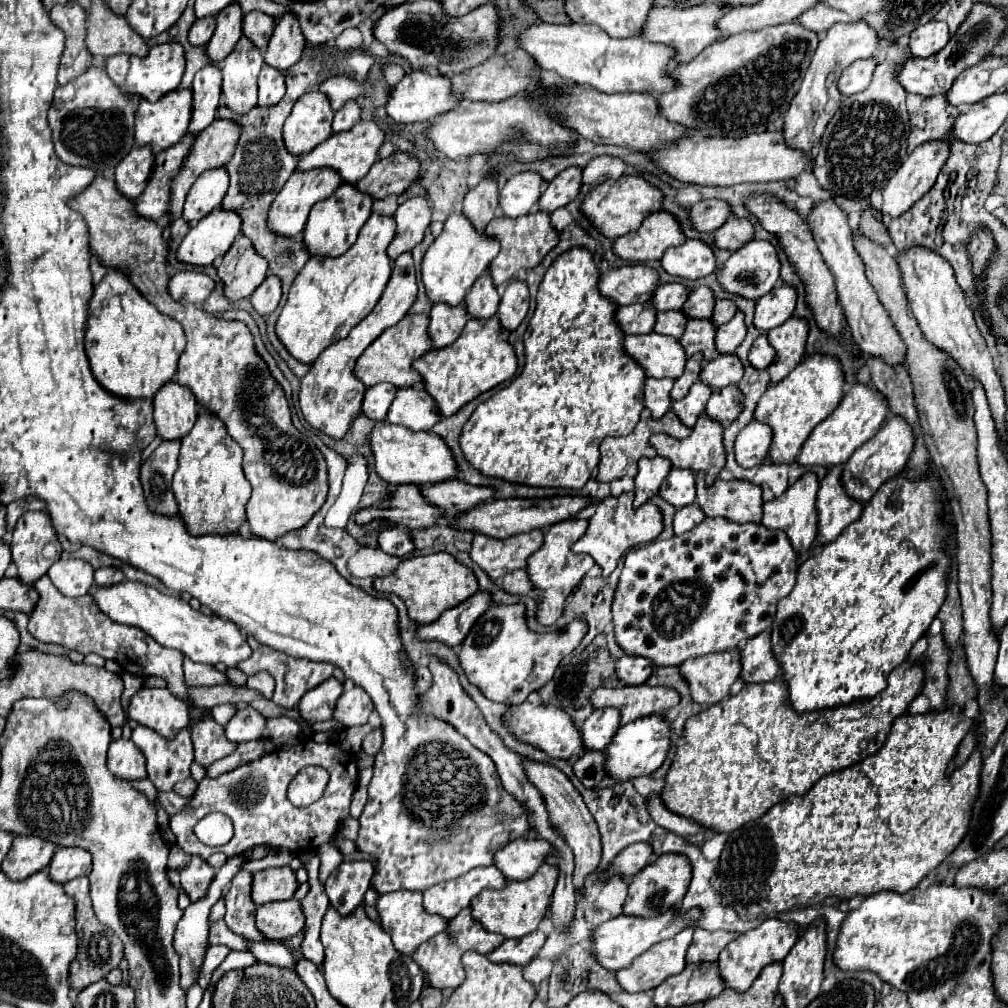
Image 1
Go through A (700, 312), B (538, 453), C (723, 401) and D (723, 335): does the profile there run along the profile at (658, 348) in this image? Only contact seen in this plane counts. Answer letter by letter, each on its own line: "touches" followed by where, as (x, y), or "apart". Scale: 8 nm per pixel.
A: apart
B: touches (632, 358)
C: apart
D: apart

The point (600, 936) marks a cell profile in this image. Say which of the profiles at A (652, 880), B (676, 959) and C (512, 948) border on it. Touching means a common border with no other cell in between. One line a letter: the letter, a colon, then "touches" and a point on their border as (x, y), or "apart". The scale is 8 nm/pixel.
A: touches (648, 916)
B: touches (653, 946)
C: apart

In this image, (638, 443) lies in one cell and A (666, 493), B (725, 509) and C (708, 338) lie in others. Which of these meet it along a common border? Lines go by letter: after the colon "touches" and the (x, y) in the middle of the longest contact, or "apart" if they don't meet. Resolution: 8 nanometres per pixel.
A: apart
B: apart
C: apart

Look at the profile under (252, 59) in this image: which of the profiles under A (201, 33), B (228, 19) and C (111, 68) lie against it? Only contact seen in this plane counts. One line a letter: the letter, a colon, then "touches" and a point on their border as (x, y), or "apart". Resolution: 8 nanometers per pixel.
A: apart
B: touches (231, 50)
C: apart

